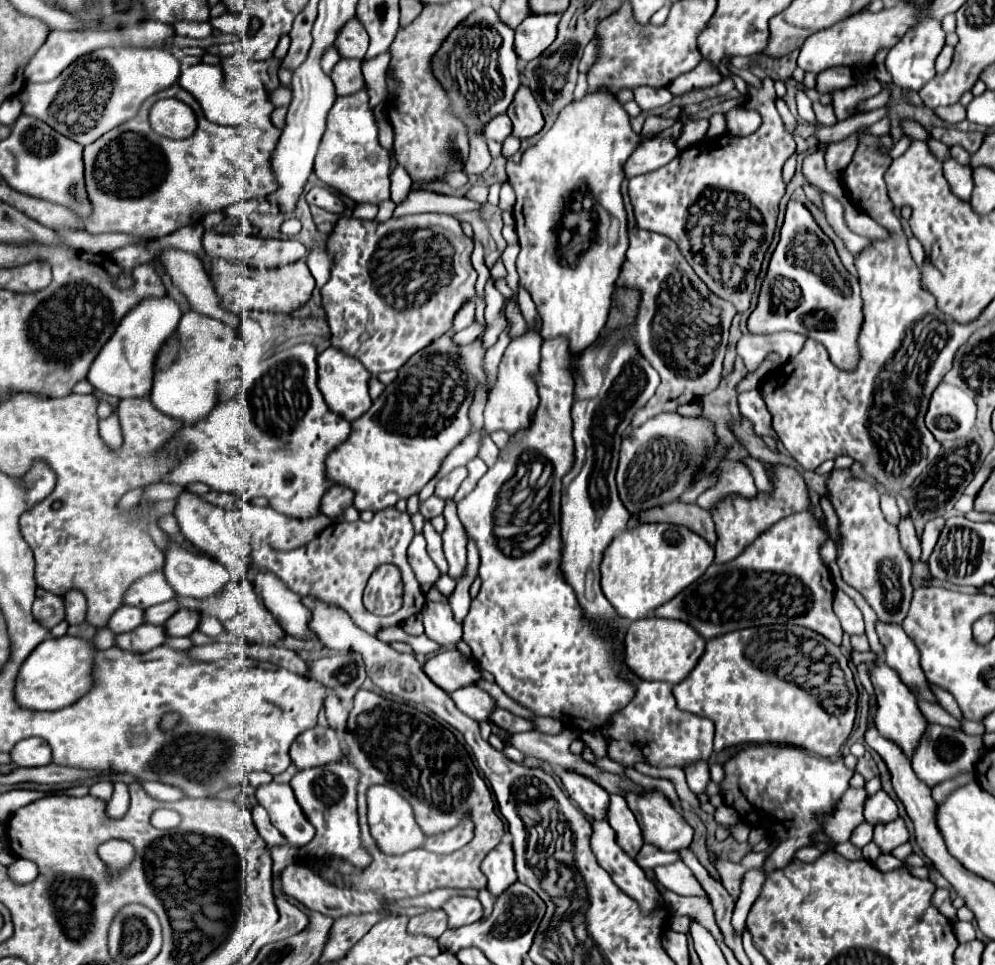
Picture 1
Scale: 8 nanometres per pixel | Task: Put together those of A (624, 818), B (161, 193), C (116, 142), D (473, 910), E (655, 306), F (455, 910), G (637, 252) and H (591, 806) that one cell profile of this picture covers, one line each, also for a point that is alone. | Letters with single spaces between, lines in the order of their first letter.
A
B C
D F
E G
H

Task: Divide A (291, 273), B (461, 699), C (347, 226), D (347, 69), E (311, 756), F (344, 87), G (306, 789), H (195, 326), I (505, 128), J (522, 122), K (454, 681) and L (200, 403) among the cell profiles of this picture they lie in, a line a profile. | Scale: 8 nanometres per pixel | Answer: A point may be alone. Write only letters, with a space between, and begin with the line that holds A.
A
B
C
D F
E
G
H L
I
J
K

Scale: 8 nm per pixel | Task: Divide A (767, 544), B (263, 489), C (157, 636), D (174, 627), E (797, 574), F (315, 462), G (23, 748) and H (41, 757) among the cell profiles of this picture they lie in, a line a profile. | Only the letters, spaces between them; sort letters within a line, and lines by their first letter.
A E
B F
C
D
G H

